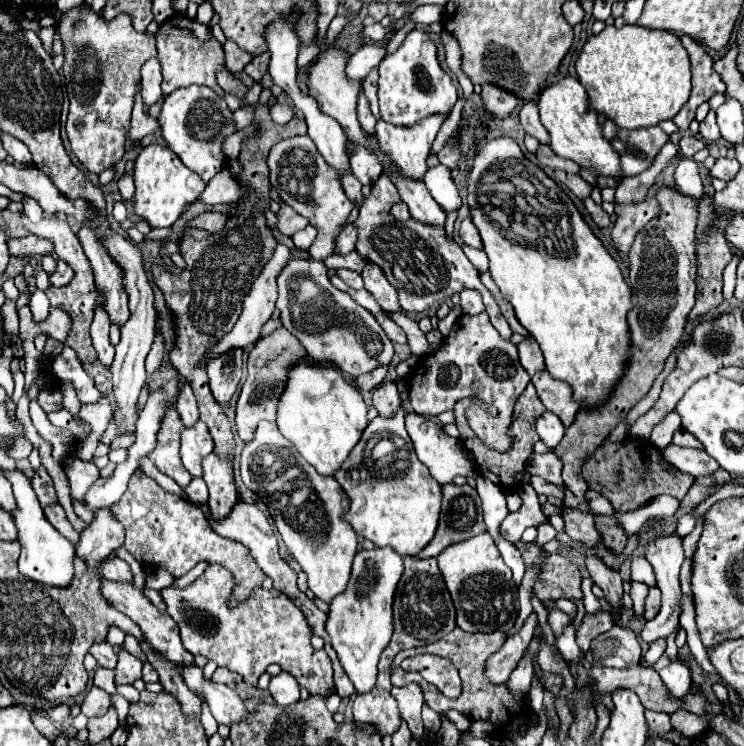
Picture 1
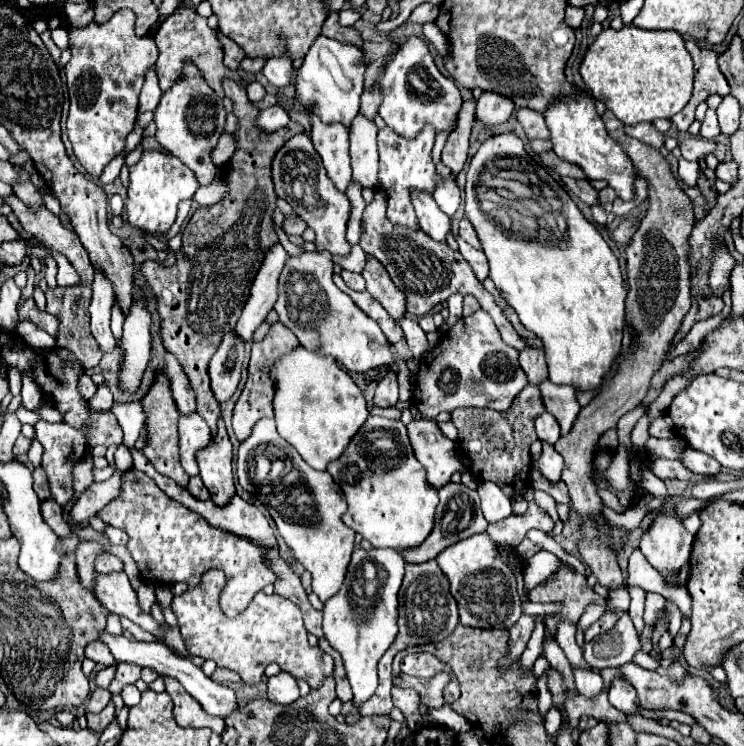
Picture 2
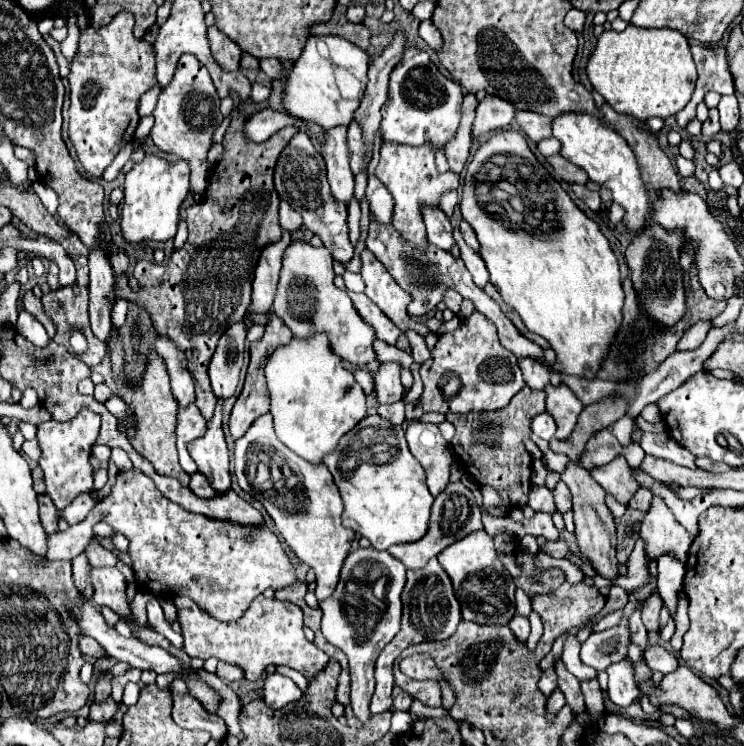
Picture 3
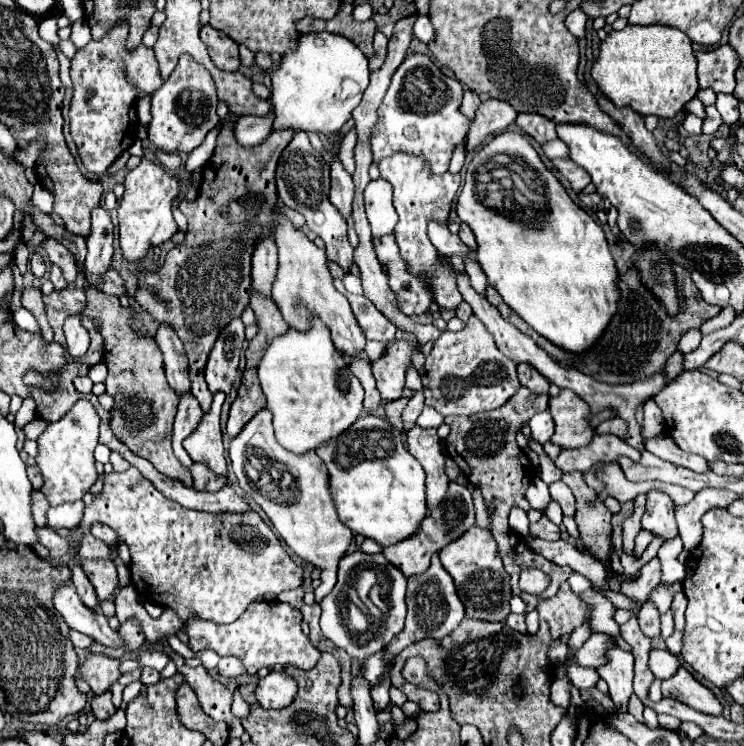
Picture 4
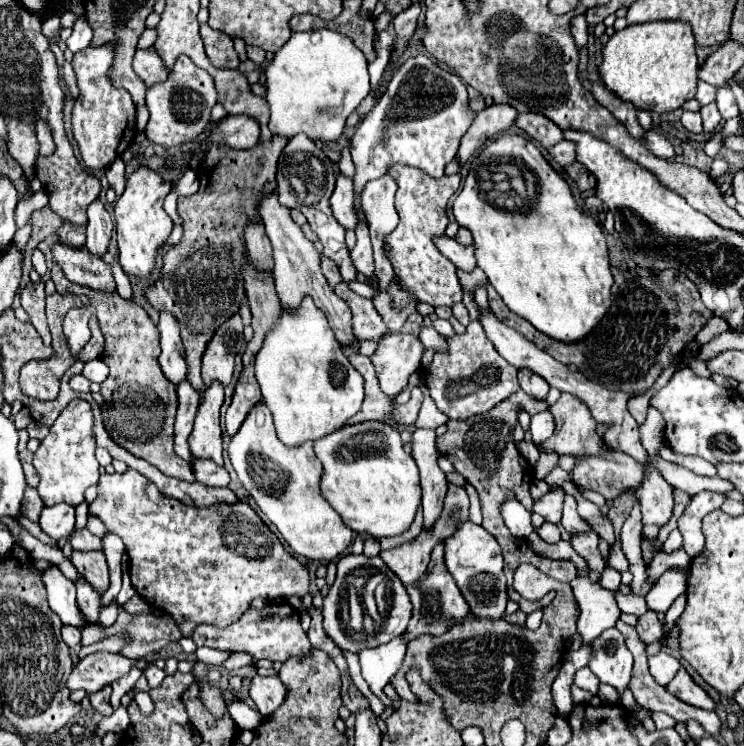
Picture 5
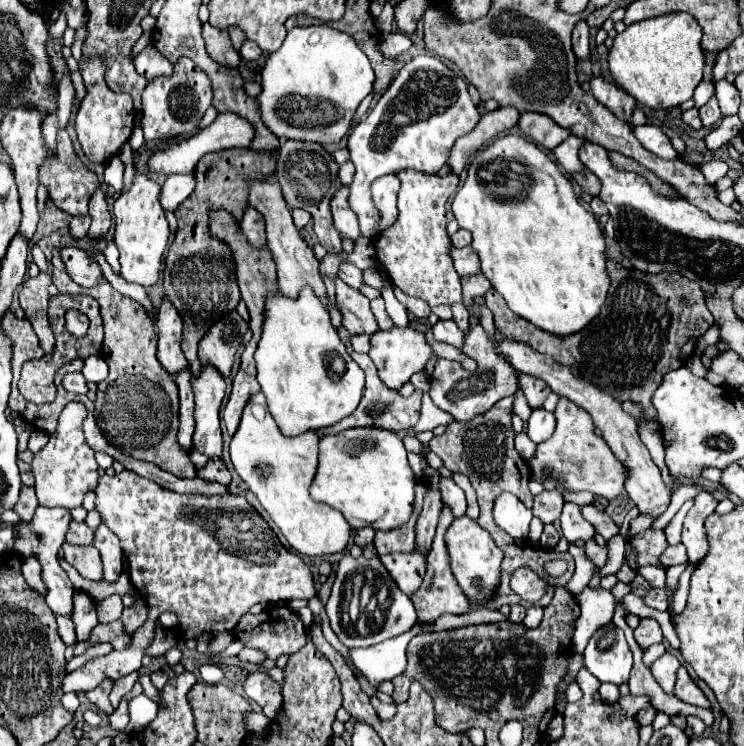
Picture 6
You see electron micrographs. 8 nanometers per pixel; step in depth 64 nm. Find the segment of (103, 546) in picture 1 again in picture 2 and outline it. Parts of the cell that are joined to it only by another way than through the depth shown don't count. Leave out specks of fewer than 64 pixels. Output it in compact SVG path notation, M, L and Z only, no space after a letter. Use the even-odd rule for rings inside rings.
M106 524L106 528L104 528L102 534L110 540L110 544L127 544L128 542L128 536L126 536L124 530L112 528L112 526L108 526L108 524ZM82 540L76 548L76 562L78 562L78 574L80 580L86 588L92 586L96 570L94 570L94 562L98 554L104 554L106 550L98 544L98 542L90 542L90 540Z

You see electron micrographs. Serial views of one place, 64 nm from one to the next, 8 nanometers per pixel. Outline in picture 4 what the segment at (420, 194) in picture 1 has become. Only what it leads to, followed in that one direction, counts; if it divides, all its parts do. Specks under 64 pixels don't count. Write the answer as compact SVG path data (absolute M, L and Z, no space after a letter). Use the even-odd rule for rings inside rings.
M432 220L432 224L428 224L428 236L430 236L432 244L436 246L436 250L438 250L442 256L460 254L460 256L464 258L466 254L470 254L470 256L476 254L474 250L466 248L466 246L458 240L458 236L450 234L448 226L444 226L444 224L436 224L434 220Z

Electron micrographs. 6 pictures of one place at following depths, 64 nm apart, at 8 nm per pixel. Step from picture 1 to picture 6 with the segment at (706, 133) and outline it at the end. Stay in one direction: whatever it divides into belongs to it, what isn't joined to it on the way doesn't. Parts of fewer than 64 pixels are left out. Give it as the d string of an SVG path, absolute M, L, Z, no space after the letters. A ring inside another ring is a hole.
M712 96L712 100L700 108L700 118L702 118L704 128L714 128L718 124L718 120L722 118L722 114L720 114L716 96Z

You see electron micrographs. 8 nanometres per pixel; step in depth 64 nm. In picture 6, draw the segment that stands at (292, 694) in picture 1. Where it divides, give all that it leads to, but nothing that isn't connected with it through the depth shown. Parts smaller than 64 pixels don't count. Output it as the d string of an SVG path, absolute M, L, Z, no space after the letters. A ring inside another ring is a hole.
M264 672L248 674L244 682L244 692L250 700L254 700L258 706L262 706L262 712L272 720L272 716L278 714L282 706L282 688L278 682L274 682Z

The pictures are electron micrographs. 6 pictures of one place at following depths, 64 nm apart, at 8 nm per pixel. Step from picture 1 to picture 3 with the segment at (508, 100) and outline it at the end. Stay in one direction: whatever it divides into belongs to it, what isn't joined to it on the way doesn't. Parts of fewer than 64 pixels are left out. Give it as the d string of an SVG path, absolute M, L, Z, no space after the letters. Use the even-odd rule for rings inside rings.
M486 96L478 108L476 108L476 120L472 136L480 136L484 132L504 128L512 122L516 116L516 110L506 100L500 100L498 96Z

